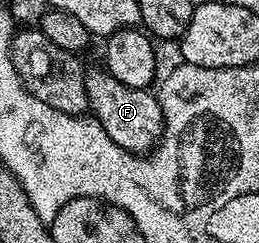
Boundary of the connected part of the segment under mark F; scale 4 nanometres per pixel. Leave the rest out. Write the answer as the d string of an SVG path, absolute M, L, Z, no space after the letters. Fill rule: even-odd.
M102 66L92 69L91 72L89 69L85 73L85 79L86 93L90 103L89 111L92 113L93 119L97 120L98 125L106 131L108 138L112 138L112 142L116 146L120 146L129 152L135 154L149 153L164 135L162 107L158 105L157 95L144 88L129 88L124 86L124 82L116 82L116 78L112 78L112 74Z

